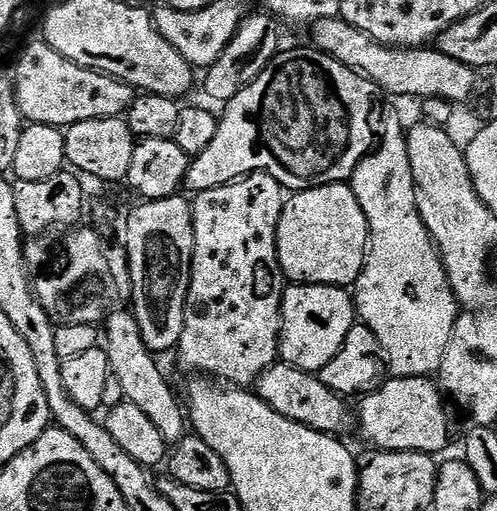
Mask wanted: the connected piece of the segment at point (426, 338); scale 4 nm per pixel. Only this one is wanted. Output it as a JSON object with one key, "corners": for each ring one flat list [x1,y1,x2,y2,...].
{"corners":[[396,117,384,121,384,138,352,172,350,184,368,220,368,258,354,286,354,305,358,317,377,336,392,377,432,377,439,374,450,335,458,316,458,302,440,252,422,223,416,206,416,184,410,167,406,125]]}

